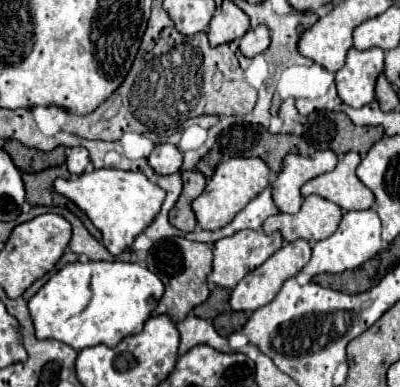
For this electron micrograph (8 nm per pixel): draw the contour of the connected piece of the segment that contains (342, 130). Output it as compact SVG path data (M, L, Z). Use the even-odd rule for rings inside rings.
M314 112L308 116L306 132L304 132L304 138L308 140L310 146L314 146L316 150L334 150L338 156L342 156L350 150L360 152L364 144L366 144L366 152L368 152L368 148L372 148L372 144L376 144L382 136L384 136L382 126L356 128L344 112Z

